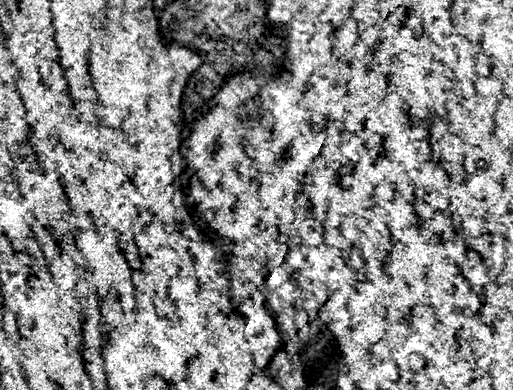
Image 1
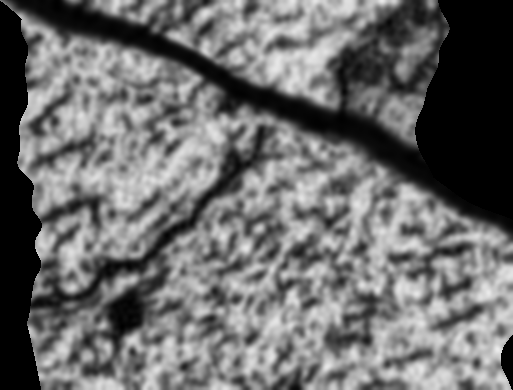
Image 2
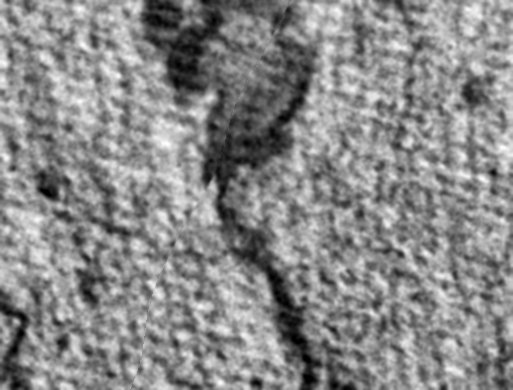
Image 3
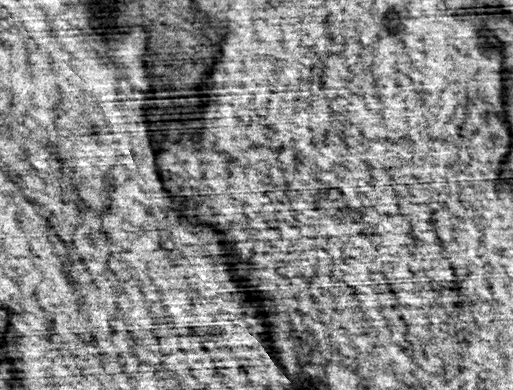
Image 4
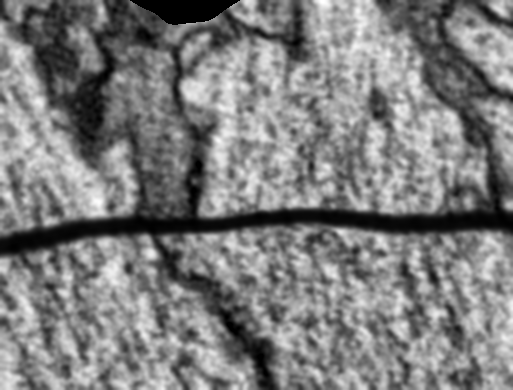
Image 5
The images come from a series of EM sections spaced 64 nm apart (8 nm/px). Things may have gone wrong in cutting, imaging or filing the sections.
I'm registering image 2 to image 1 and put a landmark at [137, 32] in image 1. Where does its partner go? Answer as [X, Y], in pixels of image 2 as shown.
[355, 34]

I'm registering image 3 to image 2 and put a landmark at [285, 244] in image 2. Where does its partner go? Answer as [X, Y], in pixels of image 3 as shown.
[351, 235]

